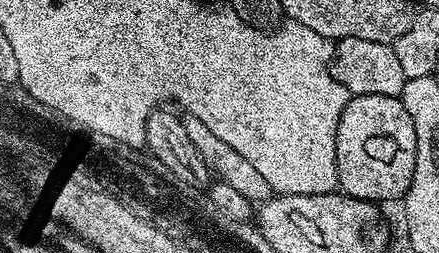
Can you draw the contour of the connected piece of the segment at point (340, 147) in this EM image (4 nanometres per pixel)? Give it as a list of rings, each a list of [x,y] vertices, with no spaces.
[[[366,94],[352,96],[342,110],[336,131],[336,178],[339,191],[359,200],[399,201],[406,193],[410,182],[416,179],[416,145],[418,143],[418,124],[408,113],[405,101],[399,96],[386,94]]]

